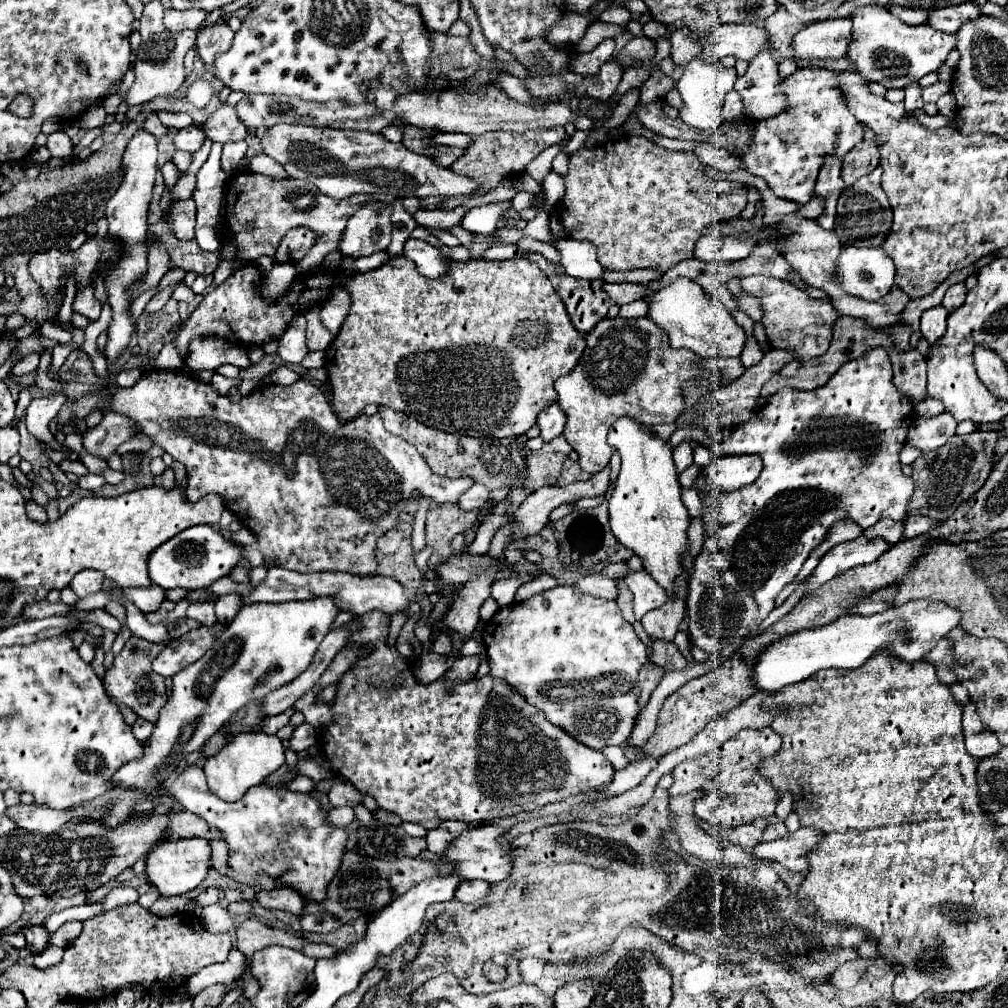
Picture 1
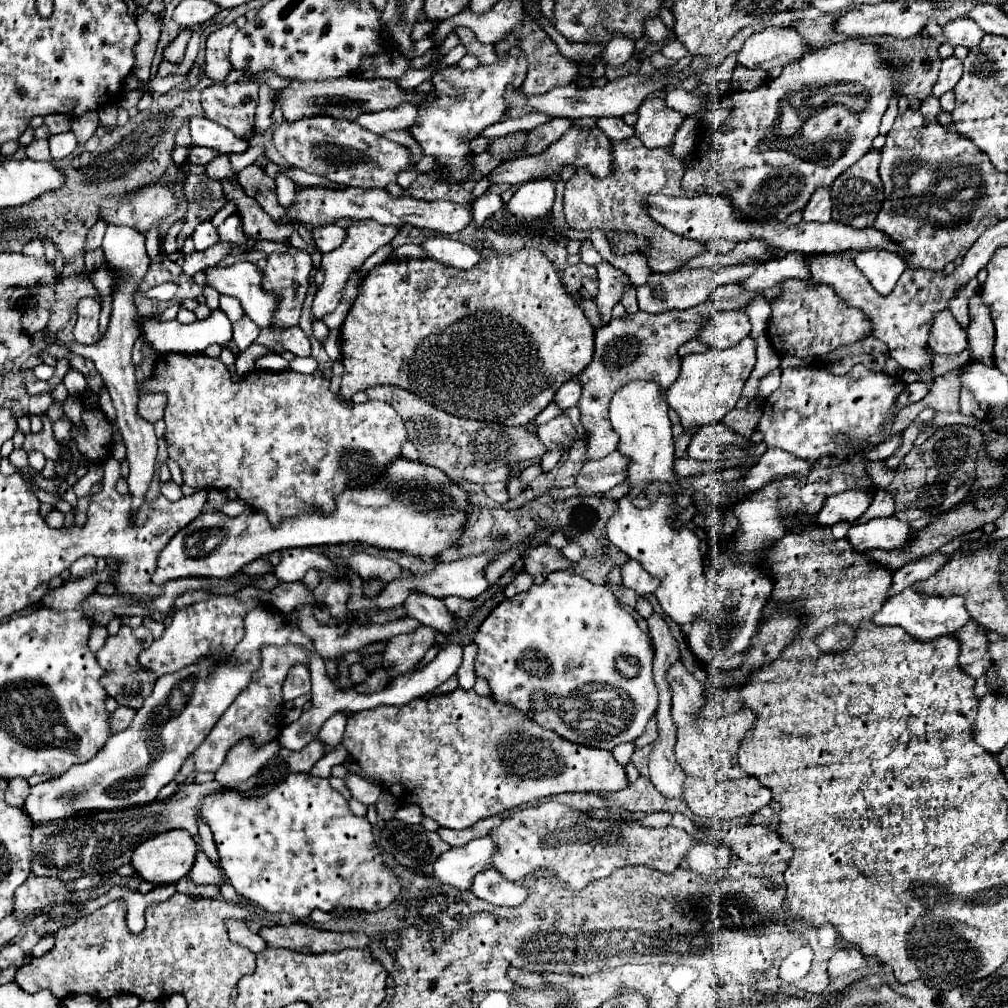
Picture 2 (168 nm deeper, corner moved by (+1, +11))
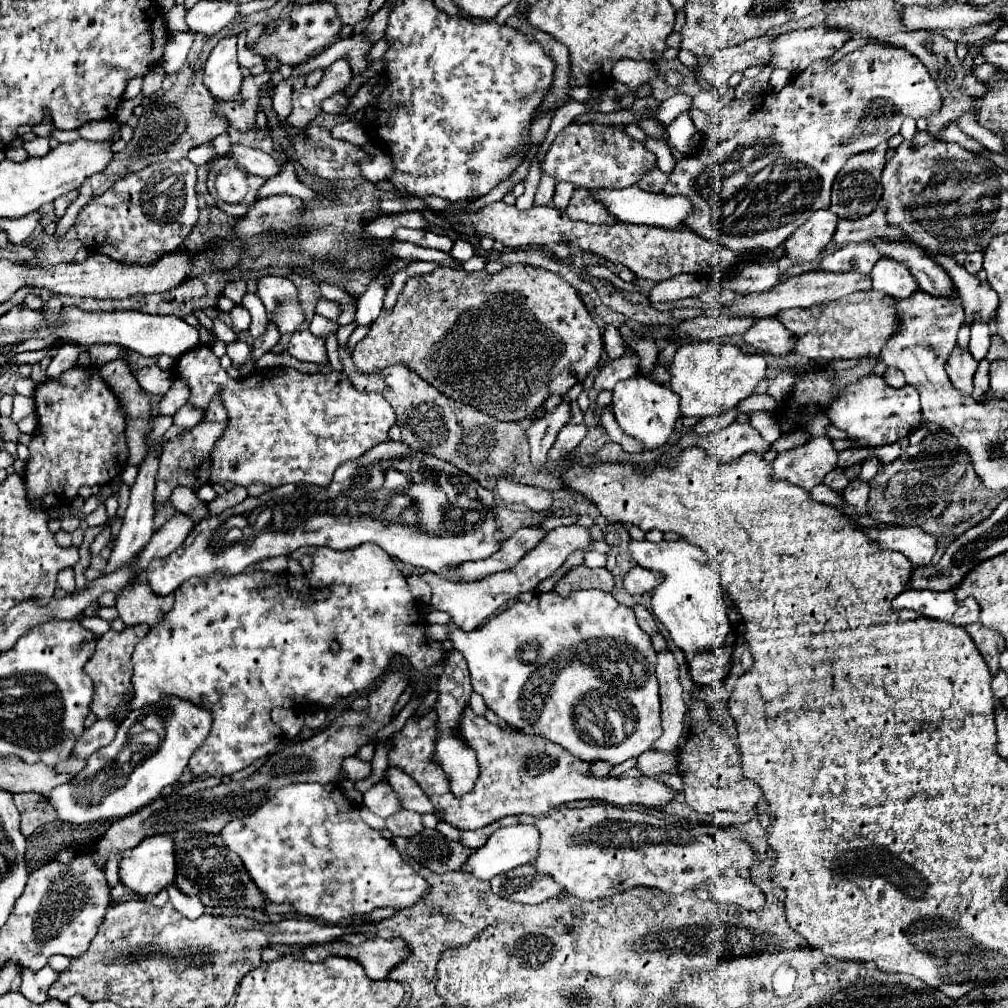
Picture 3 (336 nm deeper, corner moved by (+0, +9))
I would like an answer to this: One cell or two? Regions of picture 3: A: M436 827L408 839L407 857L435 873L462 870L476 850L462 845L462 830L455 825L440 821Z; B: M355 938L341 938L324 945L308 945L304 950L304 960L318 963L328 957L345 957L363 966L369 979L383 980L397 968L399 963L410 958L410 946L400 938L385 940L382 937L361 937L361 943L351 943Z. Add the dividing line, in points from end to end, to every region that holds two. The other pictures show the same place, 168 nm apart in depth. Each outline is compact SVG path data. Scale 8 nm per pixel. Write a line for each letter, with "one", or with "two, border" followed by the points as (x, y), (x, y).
A: two, border (437, 827), (448, 838), (461, 844)
B: one

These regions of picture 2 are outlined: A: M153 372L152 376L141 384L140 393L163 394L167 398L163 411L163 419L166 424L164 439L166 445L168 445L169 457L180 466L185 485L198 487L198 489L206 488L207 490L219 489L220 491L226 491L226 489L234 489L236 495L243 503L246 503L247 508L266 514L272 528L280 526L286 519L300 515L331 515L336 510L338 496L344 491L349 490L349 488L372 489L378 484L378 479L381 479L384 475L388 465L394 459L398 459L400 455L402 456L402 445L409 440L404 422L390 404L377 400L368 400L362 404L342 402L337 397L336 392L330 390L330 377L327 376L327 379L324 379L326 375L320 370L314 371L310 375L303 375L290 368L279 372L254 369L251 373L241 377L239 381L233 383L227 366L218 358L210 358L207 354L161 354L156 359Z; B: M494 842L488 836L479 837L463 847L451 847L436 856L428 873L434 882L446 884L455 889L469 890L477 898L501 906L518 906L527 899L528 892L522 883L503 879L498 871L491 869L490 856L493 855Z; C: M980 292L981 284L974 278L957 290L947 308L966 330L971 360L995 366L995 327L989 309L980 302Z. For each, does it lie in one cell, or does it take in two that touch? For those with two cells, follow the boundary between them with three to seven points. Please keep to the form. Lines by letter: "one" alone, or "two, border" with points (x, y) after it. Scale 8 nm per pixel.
A: one
B: two, border (490, 868), (481, 870), (470, 881), (469, 889)
C: two, border (979, 295), (975, 295), (968, 302), (968, 322), (966, 328)

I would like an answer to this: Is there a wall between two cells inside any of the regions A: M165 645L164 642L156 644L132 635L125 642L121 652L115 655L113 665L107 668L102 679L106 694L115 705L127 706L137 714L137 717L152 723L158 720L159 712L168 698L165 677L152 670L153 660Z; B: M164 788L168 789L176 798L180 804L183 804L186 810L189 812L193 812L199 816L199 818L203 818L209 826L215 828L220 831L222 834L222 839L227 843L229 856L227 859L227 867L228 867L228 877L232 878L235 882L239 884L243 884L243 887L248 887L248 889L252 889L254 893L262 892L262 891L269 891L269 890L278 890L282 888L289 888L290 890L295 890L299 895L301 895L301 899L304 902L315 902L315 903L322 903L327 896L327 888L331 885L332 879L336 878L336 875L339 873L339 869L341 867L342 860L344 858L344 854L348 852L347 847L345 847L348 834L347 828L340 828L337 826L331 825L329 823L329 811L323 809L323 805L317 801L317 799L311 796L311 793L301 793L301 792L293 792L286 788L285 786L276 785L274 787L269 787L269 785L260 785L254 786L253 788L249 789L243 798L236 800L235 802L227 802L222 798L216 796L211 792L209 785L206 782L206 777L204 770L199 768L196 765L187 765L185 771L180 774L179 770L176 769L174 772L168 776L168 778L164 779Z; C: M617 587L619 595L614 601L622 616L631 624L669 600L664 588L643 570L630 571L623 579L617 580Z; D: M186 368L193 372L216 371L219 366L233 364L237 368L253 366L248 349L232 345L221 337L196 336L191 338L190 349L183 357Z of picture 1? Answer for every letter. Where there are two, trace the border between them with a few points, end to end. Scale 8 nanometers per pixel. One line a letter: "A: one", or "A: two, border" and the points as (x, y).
A: one
B: one
C: two, border (622, 579), (631, 592), (633, 612), (636, 619)
D: one

